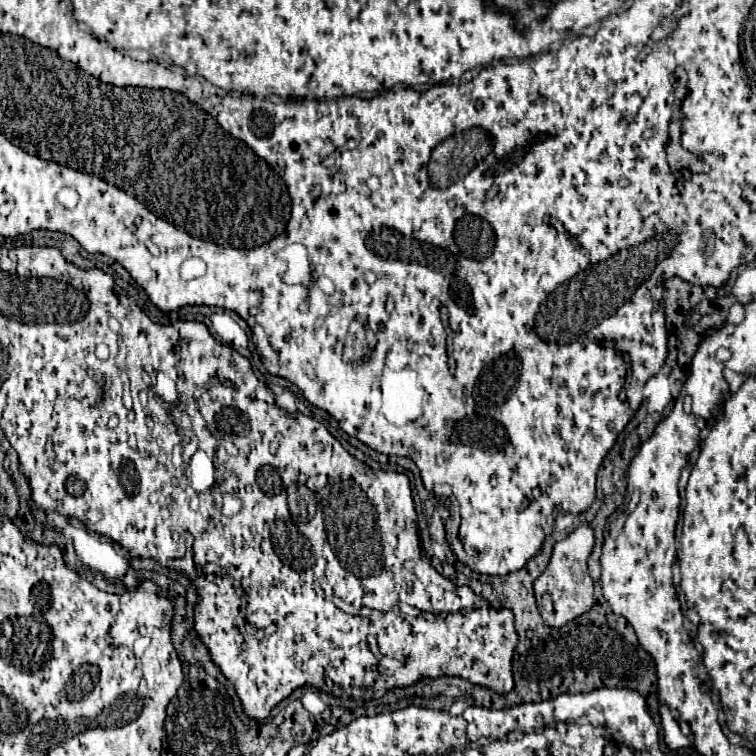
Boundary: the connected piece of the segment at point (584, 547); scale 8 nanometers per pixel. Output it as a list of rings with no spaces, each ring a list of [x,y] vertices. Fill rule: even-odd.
[[[589,524],[575,528],[567,538],[555,544],[547,570],[533,585],[539,612],[547,626],[561,628],[571,620],[583,616],[587,610],[591,610],[595,600],[593,600],[593,580],[587,570],[587,560],[591,556],[593,544],[595,544],[595,532]]]

